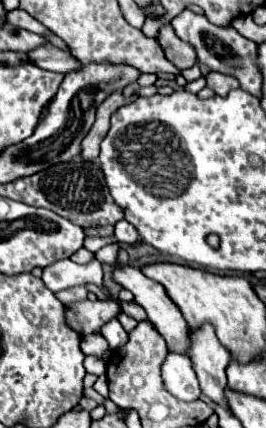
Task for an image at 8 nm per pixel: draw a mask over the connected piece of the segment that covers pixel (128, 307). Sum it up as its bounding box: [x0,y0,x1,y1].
[120,301,147,322]

